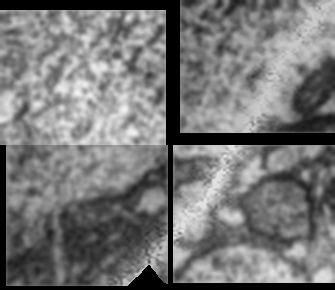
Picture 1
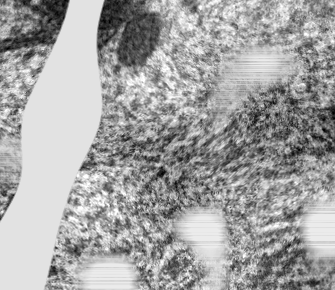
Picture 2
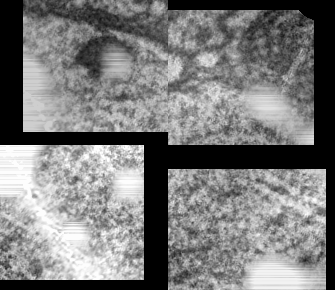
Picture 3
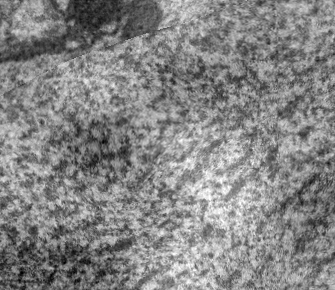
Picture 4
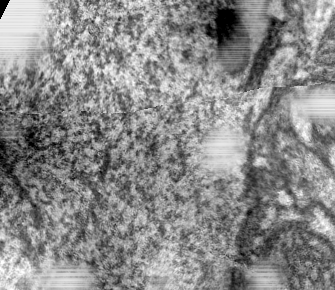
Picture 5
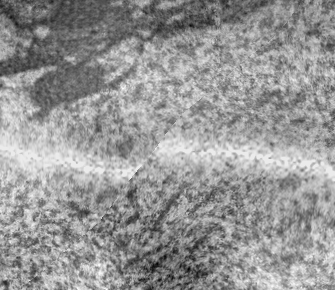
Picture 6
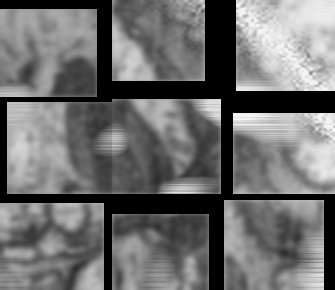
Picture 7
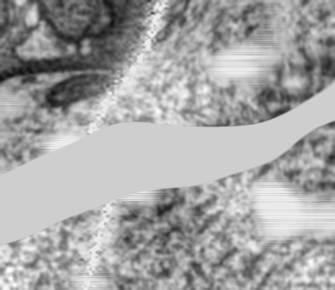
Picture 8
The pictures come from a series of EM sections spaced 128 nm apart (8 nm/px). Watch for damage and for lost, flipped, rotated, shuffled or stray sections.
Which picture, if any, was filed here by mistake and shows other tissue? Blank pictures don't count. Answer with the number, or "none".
7

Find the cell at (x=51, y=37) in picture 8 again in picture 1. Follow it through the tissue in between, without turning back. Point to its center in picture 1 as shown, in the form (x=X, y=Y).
(x=291, y=156)

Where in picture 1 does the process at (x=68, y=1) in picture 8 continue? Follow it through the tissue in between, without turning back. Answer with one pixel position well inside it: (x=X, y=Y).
(x=280, y=206)

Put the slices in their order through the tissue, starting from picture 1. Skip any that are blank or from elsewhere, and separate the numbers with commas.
1, 5, 3, 8, 6, 2, 4

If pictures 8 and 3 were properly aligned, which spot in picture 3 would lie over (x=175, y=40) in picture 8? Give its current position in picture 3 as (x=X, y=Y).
(x=182, y=89)

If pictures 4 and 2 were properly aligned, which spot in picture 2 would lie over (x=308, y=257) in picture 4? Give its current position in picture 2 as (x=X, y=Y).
(x=288, y=262)

